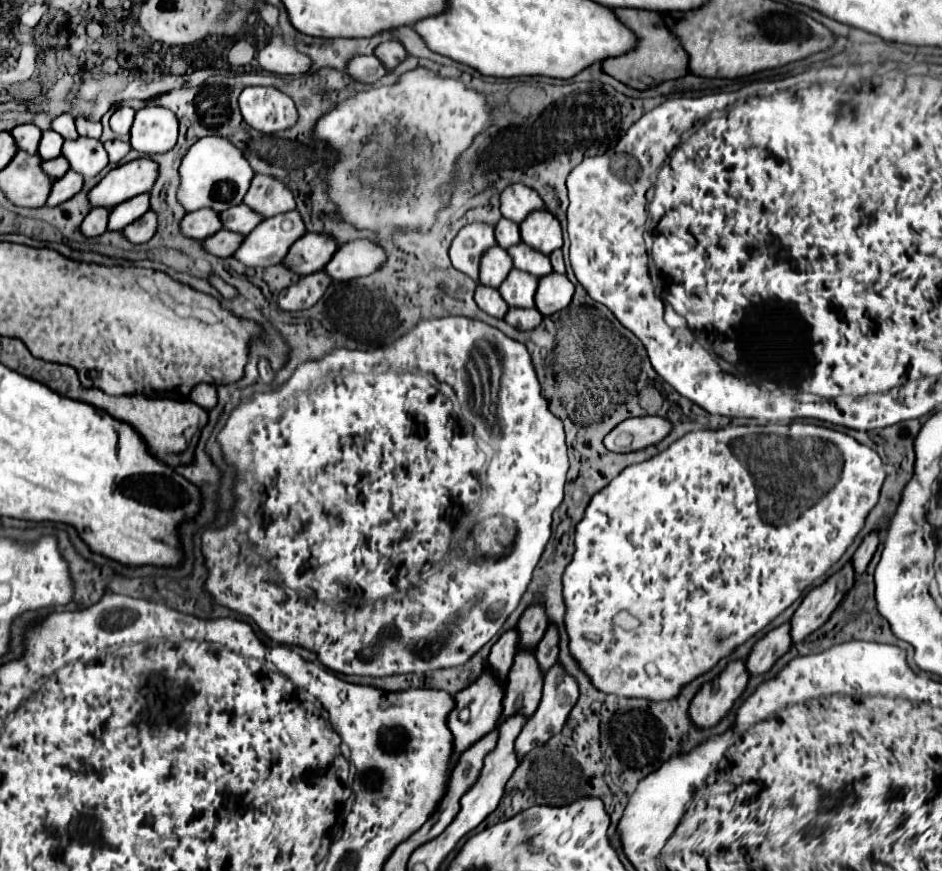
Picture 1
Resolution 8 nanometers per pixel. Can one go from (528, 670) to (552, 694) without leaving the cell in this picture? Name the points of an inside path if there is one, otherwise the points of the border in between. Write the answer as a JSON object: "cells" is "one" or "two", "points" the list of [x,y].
{"cells":"two","points":[[528,717],[531,717],[535,713],[535,710],[537,710],[537,708],[539,707],[542,698],[544,673]]}

